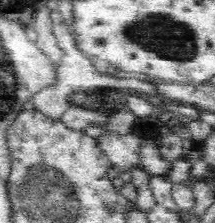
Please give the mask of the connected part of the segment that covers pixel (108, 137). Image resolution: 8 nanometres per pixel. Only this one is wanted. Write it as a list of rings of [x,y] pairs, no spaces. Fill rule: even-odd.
[[[107,132],[98,135],[94,140],[100,152],[121,171],[129,171],[131,167],[140,166],[138,163],[139,135]]]

